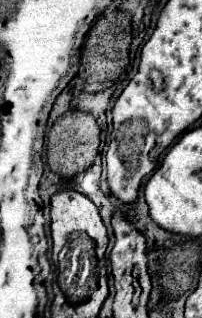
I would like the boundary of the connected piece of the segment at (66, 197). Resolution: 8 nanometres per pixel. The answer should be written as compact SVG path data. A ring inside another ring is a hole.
M62 191L52 197L50 217L52 217L50 229L52 229L52 241L54 241L54 247L52 247L54 257L64 249L64 245L70 241L74 233L86 233L96 245L94 253L102 271L106 263L104 253L108 247L108 237L96 205L78 191Z

